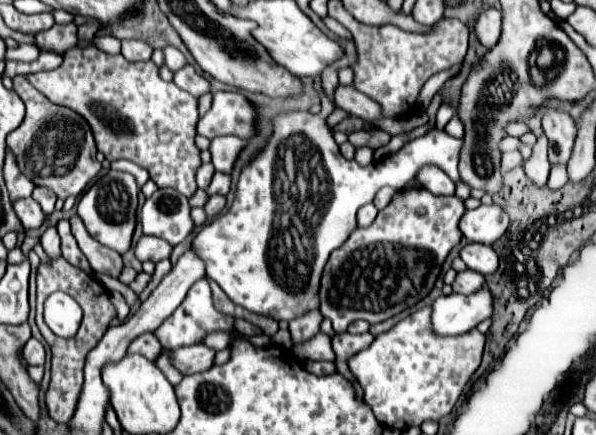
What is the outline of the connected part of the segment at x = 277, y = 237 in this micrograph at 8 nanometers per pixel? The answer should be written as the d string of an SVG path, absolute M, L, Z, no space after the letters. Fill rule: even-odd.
M324 101L318 115L310 115L306 111L284 111L274 115L272 137L240 171L234 203L226 213L206 223L192 241L192 251L196 251L196 255L206 263L206 275L214 279L236 305L256 315L274 317L276 321L292 321L318 309L320 273L330 253L348 239L356 227L358 209L372 203L374 195L382 187L392 185L398 191L404 189L404 185L416 179L424 165L436 165L454 183L460 181L458 161L464 145L462 139L450 137L446 131L432 129L428 135L408 143L400 151L362 167L356 161L342 157L332 131L326 125L326 117L330 113L332 105ZM290 141L310 143L310 163L316 165L316 195L310 191L310 199L296 199L296 187L292 189L294 193L280 193L274 185L280 149Z

